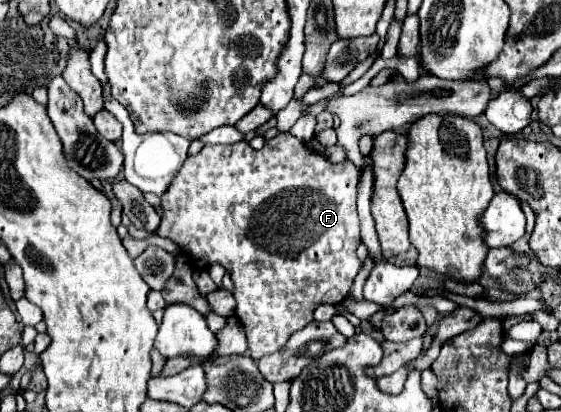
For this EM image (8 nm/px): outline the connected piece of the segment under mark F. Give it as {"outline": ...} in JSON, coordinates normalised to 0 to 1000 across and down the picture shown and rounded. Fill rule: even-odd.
{"outline":[[[496,323],[488,337],[474,342],[474,352],[456,367],[442,347],[428,342],[417,352],[367,352],[353,376],[339,376],[299,454],[299,464],[289,478],[289,541],[282,551],[285,575],[307,580],[321,604],[339,624],[346,648],[371,653],[378,643],[396,643],[406,663],[410,677],[417,682],[417,726],[421,726],[421,765],[439,803],[442,818],[442,862],[449,871],[463,871],[471,862],[492,857],[496,847],[506,842],[506,833],[517,823],[520,808],[535,803],[549,784],[556,784],[556,755],[570,735],[610,735],[624,706],[624,692],[631,672],[638,667],[638,624],[635,604],[642,595],[642,570],[638,570],[638,532],[635,532],[635,449],[638,449],[638,410],[627,391],[610,391],[610,396],[588,396],[578,376],[570,371],[549,371],[542,367],[542,347],[520,333],[517,323]]]}

